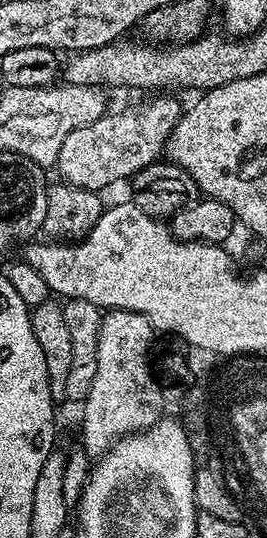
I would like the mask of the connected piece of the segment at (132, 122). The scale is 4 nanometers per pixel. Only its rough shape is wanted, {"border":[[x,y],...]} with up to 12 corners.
{"border":[[153,99],[75,129],[55,171],[98,193],[162,158],[182,104]]}

